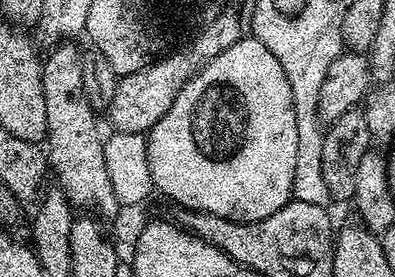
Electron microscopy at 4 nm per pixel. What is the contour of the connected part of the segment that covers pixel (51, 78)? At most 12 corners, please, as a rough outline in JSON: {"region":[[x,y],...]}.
{"region":[[72,41],[42,59],[46,154],[73,208],[121,210]]}

